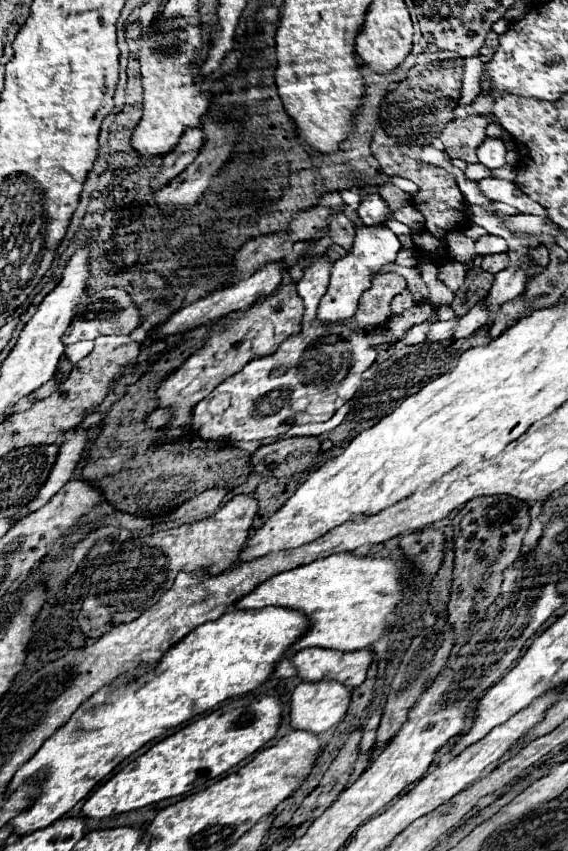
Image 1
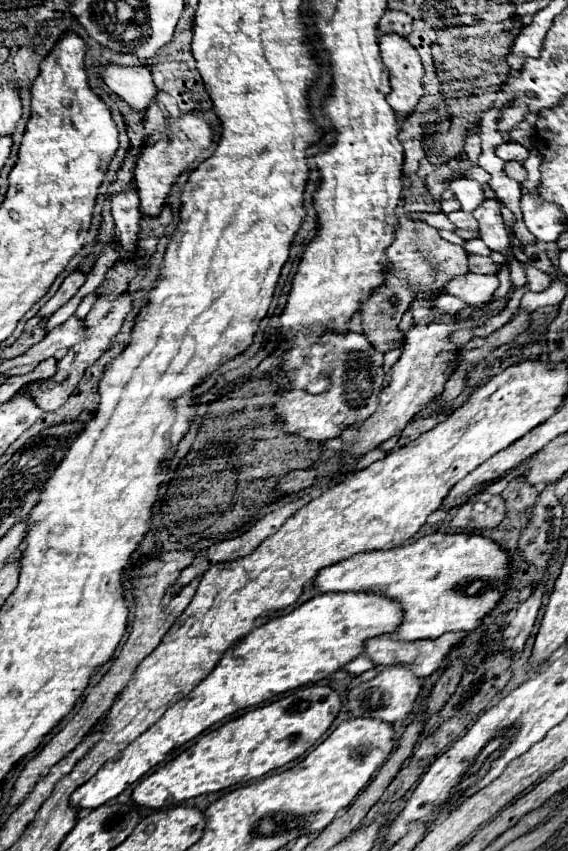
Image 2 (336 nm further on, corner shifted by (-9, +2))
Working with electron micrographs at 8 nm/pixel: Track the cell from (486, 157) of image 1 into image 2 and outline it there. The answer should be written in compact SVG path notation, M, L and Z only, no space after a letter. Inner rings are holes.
M506 142L496 146L496 156L500 156L502 160L516 160L522 164L528 158L528 150L518 142Z

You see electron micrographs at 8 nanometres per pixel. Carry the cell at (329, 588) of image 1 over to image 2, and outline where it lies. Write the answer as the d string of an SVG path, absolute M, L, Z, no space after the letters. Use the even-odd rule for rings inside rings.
M430 534L430 536L424 536L424 538L418 538L416 542L412 544L406 544L406 546L398 546L398 548L392 548L392 550L376 550L376 552L364 552L364 554L356 554L356 556L350 556L338 564L332 564L324 570L320 570L314 578L314 592L318 594L324 594L324 592L374 592L374 594L380 594L380 596L386 596L390 600L396 600L400 606L402 606L402 612L404 612L404 618L402 618L402 624L392 632L394 636L398 636L398 640L422 640L422 638L438 638L446 632L462 632L462 630L474 630L478 624L480 624L480 618L486 616L494 606L496 602L500 600L502 596L502 590L504 590L504 578L508 576L508 554L492 540L480 536L480 534Z

